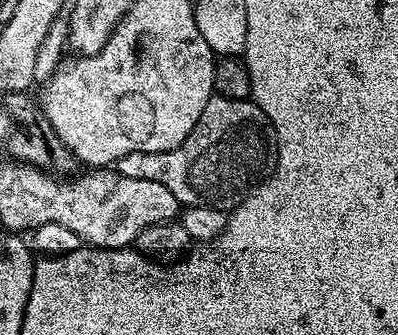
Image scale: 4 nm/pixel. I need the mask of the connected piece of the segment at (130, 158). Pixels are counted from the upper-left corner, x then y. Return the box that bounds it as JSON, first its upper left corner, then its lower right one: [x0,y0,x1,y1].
[116,93,272,209]

